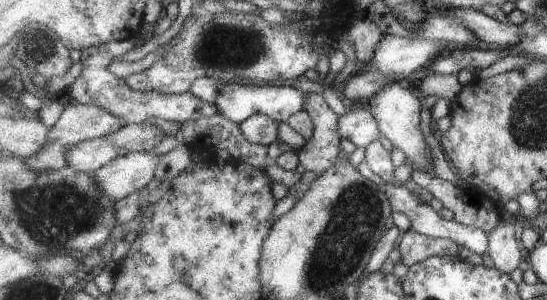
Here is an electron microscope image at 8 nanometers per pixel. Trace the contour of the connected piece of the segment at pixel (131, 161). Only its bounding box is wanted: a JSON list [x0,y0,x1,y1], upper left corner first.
[95,151,161,201]

